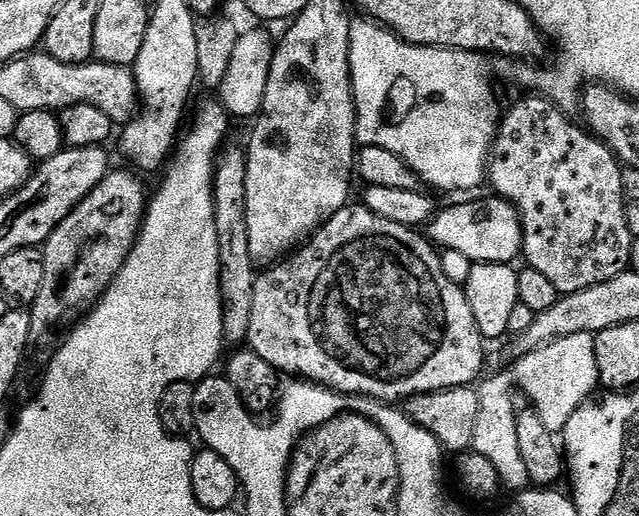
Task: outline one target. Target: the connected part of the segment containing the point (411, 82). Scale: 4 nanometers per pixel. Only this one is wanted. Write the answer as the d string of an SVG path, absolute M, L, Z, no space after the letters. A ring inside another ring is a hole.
M359 18L352 23L349 34L349 70L351 71L352 94L355 95L356 106L356 134L355 139L360 145L376 144L381 150L390 150L397 154L410 166L424 185L432 184L443 192L467 192L479 183L484 183L487 174L487 162L491 155L491 144L495 140L495 133L499 131L501 107L495 97L495 88L491 85L491 64L482 52L452 52L450 48L422 48L410 44L395 35L389 28L376 24L370 18Z

